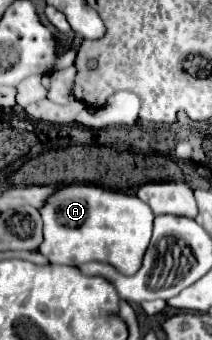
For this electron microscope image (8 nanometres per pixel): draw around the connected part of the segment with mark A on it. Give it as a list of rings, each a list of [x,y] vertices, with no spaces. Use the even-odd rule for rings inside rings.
[[[61,185],[41,209],[45,241],[39,251],[51,263],[79,265],[103,261],[117,267],[123,275],[133,275],[141,267],[153,233],[153,211],[137,195],[111,191],[99,185]]]

